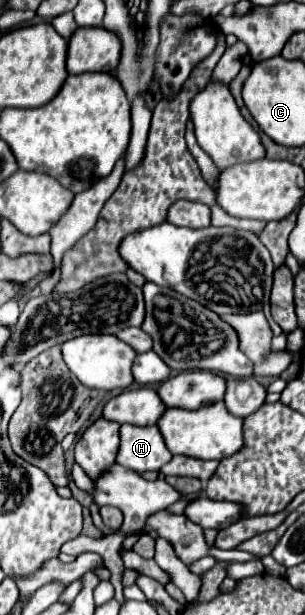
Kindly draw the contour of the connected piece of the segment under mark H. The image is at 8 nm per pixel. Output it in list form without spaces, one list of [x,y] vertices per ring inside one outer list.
[[[121,427],[121,449],[117,463],[141,471],[159,471],[167,461],[171,461],[171,451],[165,447],[163,435],[157,427]]]

